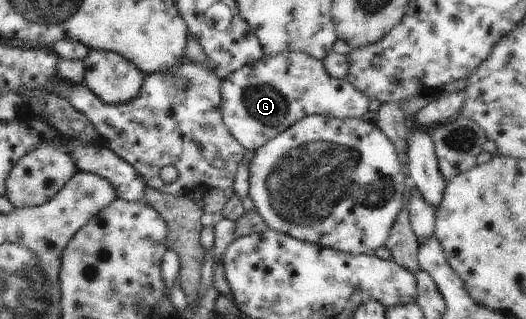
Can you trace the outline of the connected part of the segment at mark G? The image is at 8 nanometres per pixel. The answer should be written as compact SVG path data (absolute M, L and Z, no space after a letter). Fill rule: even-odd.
M292 52L266 55L258 61L245 65L234 73L227 74L220 83L222 95L222 121L230 131L230 135L242 145L245 150L255 152L261 145L268 143L288 127L311 115L332 116L336 119L361 118L368 111L368 97L360 93L350 81L345 78L330 77L324 69L324 63L310 57L308 53Z

